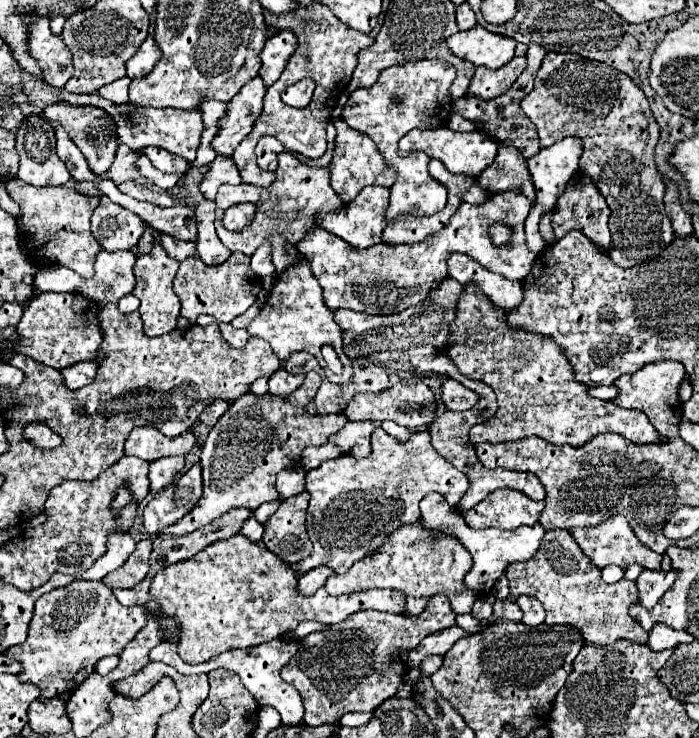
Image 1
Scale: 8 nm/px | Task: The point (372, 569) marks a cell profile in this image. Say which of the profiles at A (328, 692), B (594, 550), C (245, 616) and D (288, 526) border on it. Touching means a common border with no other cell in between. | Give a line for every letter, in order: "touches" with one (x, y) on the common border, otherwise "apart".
A: touches (428, 600)
B: apart
C: touches (369, 589)
D: apart

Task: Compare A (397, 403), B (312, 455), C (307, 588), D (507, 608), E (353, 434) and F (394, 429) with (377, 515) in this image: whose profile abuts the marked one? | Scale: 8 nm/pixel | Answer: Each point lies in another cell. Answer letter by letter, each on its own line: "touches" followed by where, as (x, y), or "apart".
A: touches (419, 430)
B: touches (324, 461)
C: touches (317, 567)
D: apart
E: touches (370, 447)
F: touches (394, 436)

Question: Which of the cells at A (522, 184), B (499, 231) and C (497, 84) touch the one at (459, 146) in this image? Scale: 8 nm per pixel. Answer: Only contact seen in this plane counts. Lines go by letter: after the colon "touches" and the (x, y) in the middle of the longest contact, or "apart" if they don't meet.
A: touches (492, 162)
B: apart
C: apart

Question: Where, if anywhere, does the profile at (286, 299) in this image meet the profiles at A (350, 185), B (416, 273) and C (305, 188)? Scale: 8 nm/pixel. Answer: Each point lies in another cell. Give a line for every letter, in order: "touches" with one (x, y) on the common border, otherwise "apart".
A: apart
B: touches (316, 278)
C: touches (289, 256)

